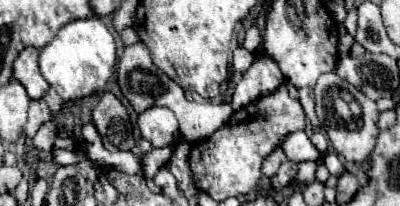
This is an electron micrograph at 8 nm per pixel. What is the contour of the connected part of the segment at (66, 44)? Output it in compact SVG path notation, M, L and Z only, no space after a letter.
M97 17L67 23L53 37L53 41L39 51L39 69L47 79L47 83L61 95L63 101L103 91L105 83L113 75L115 61L117 61L115 39L107 29L107 25Z

